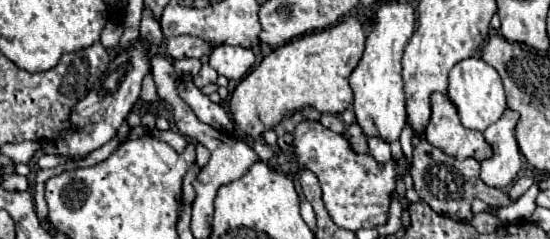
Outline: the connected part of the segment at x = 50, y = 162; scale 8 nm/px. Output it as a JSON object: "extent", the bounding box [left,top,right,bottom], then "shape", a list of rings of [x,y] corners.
{"extent":[35,154,65,169],"shape":[[[42,154],[37,159],[35,166],[40,169],[49,169],[49,168],[54,168],[64,162],[65,160],[61,157]]]}

